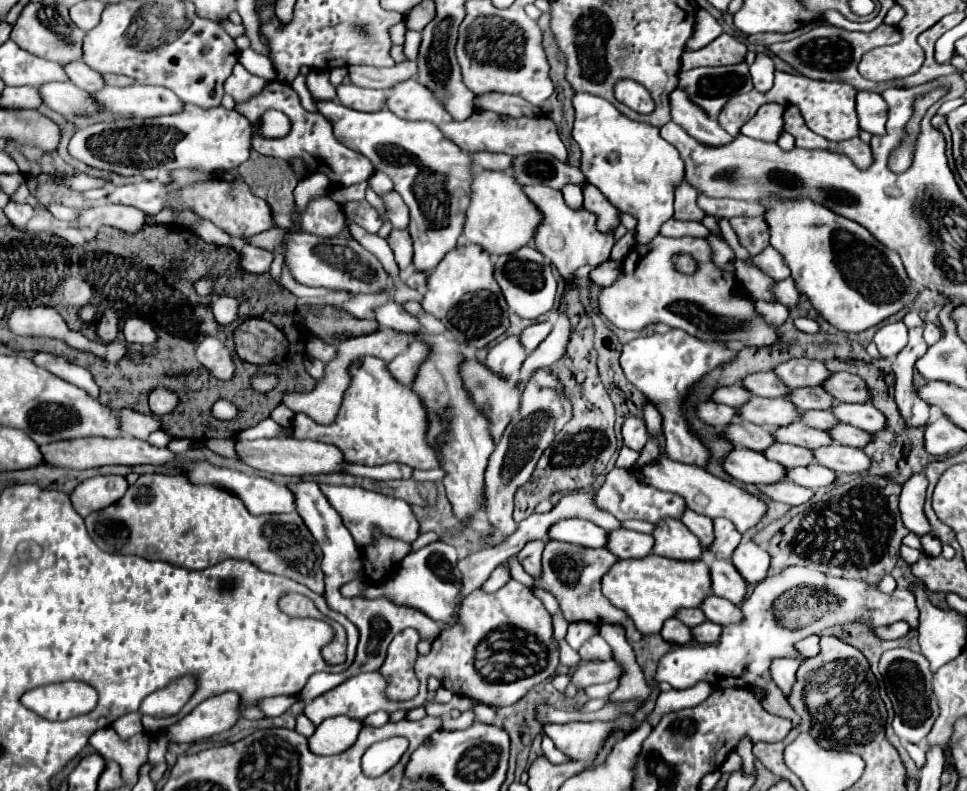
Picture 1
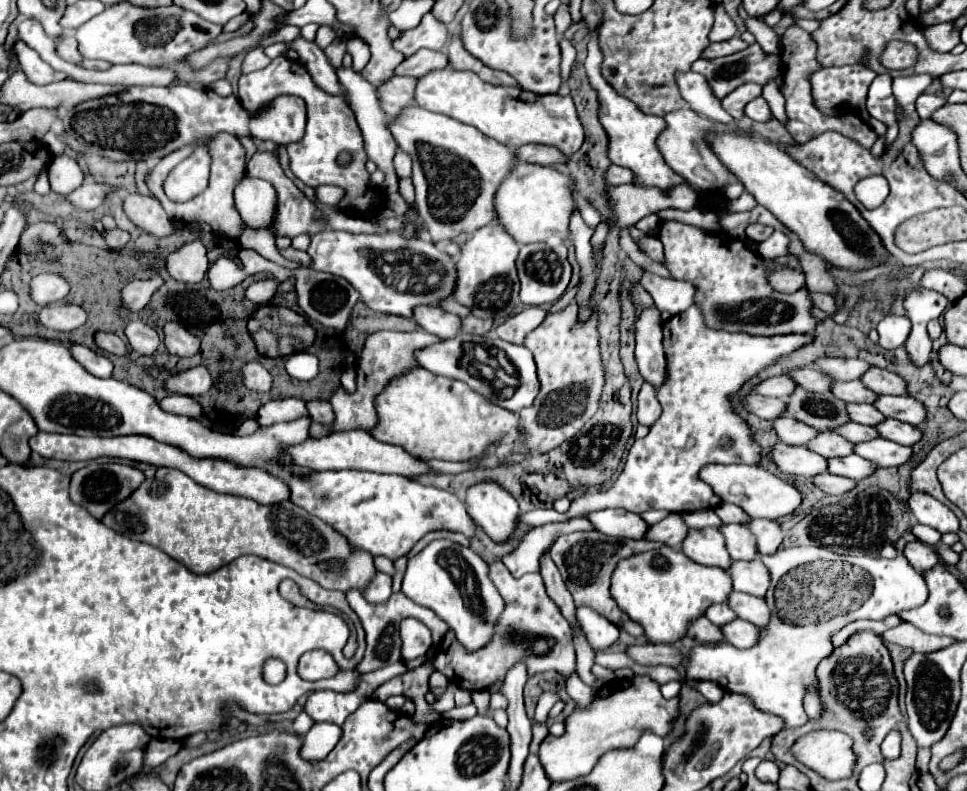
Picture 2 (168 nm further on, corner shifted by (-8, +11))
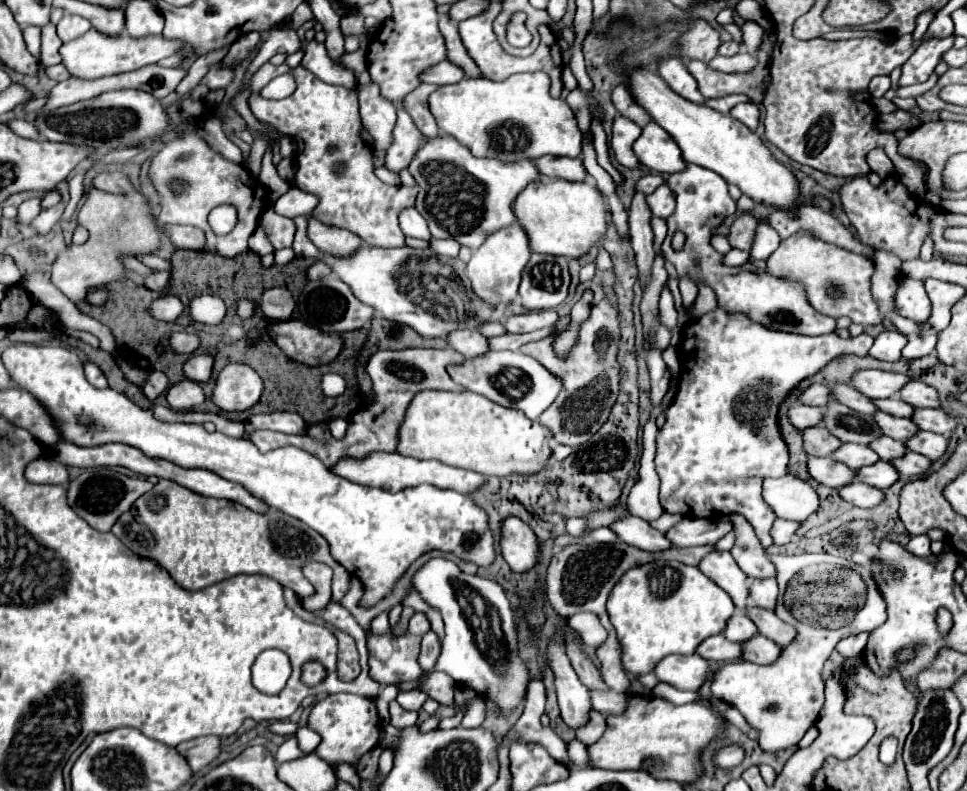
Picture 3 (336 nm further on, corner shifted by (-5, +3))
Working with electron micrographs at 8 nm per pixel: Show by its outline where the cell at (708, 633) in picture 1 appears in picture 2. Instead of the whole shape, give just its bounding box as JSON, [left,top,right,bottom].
[721,618,757,648]

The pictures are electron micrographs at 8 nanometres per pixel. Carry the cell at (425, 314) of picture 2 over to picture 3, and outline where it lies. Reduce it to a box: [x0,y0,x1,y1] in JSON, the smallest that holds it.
[448,330,488,358]

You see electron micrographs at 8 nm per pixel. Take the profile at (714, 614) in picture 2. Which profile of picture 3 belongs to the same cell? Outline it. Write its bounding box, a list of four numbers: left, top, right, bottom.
[724,612,756,642]

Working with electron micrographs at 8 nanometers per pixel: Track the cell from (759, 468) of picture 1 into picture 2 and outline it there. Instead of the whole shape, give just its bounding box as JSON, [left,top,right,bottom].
[769,442,827,476]

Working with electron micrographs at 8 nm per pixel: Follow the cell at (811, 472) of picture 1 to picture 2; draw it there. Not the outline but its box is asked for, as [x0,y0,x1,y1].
[827,456,873,480]

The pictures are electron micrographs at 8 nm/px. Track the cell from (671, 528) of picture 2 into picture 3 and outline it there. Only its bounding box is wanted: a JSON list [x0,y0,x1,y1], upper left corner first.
[668,518,732,548]

